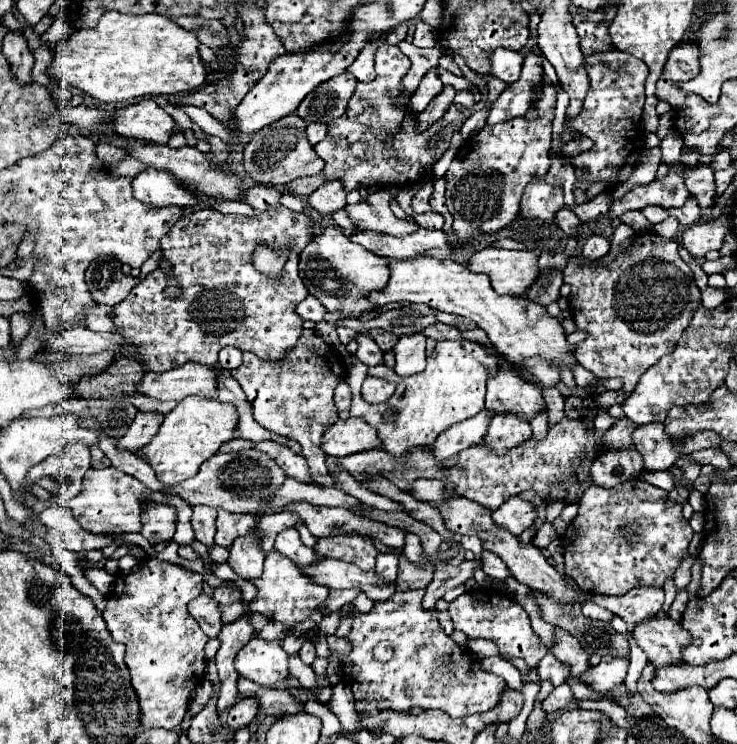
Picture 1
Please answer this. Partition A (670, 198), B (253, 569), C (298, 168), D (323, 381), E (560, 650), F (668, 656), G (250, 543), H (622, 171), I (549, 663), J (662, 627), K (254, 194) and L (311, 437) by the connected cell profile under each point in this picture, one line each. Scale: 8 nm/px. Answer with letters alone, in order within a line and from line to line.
A
B G
C
D L
E
F J
H
I
K

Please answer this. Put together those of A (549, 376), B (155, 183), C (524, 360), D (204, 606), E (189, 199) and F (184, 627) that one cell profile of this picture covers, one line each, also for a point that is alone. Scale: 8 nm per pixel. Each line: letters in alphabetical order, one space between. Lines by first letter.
A C
B E
D
F

